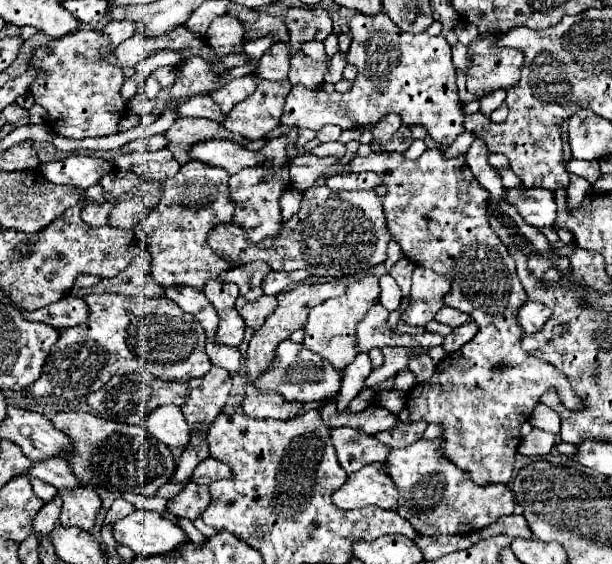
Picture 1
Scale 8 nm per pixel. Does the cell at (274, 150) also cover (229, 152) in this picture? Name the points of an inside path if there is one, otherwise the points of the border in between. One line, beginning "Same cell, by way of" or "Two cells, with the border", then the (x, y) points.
Two cells, with the border (231, 175), (240, 173), (240, 170), (243, 170), (244, 168), (267, 165), (267, 158), (264, 158), (264, 155), (260, 151)

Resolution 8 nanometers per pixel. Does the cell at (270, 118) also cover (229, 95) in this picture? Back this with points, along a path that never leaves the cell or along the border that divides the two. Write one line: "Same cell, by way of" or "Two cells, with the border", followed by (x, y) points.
Two cells, with the border (230, 114), (236, 104), (243, 102), (256, 91), (256, 88), (259, 86), (258, 76)

